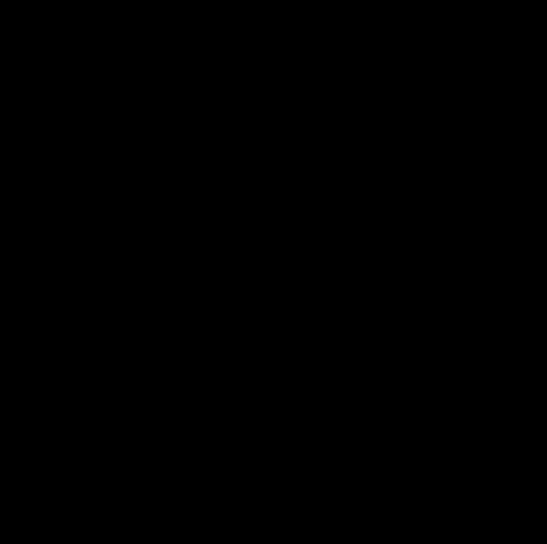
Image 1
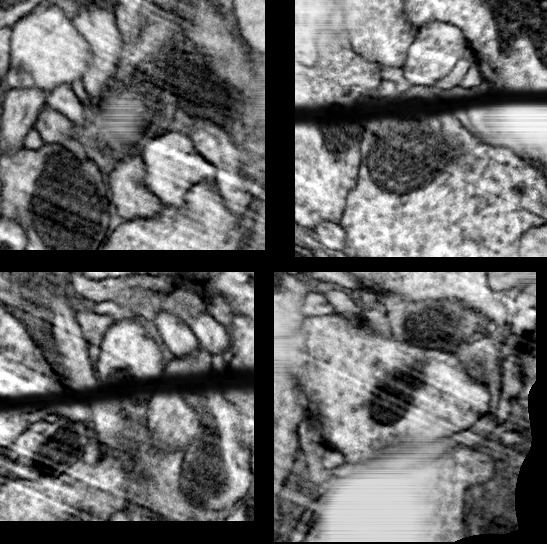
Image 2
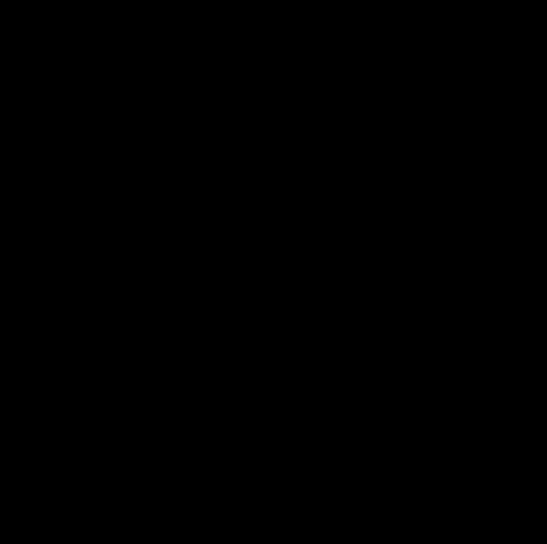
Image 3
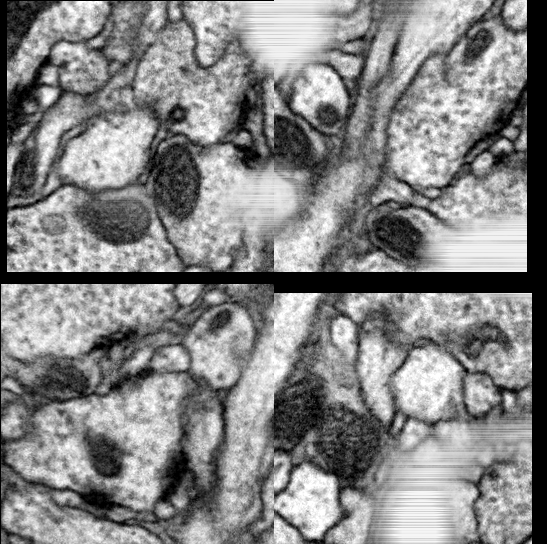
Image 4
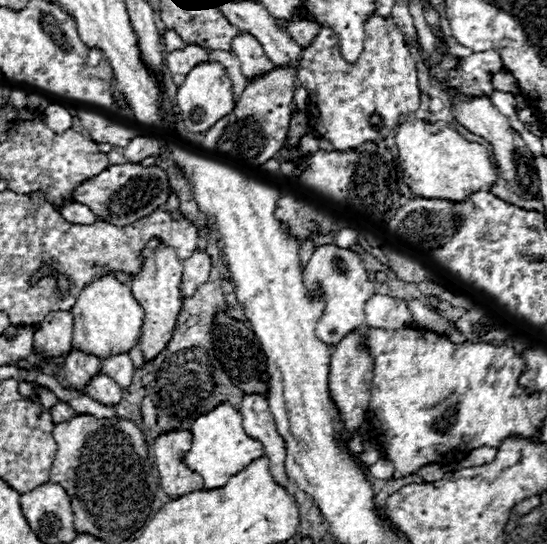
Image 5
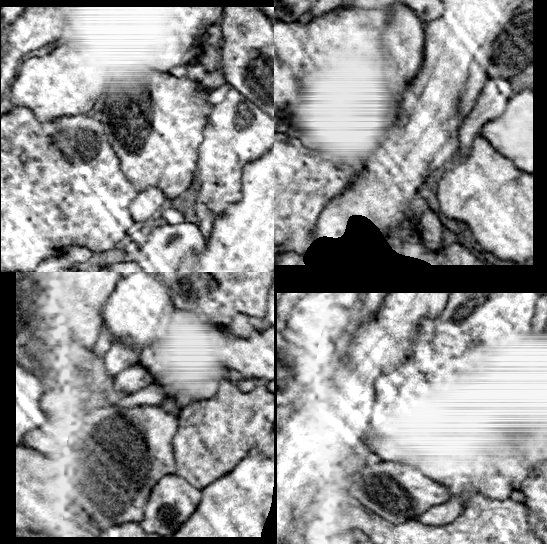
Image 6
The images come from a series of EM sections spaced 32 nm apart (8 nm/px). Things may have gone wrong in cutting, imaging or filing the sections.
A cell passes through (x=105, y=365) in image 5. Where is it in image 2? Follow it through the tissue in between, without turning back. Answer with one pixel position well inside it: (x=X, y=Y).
(x=63, y=99)

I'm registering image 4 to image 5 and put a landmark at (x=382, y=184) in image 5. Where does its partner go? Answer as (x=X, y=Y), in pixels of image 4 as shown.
(x=164, y=173)

